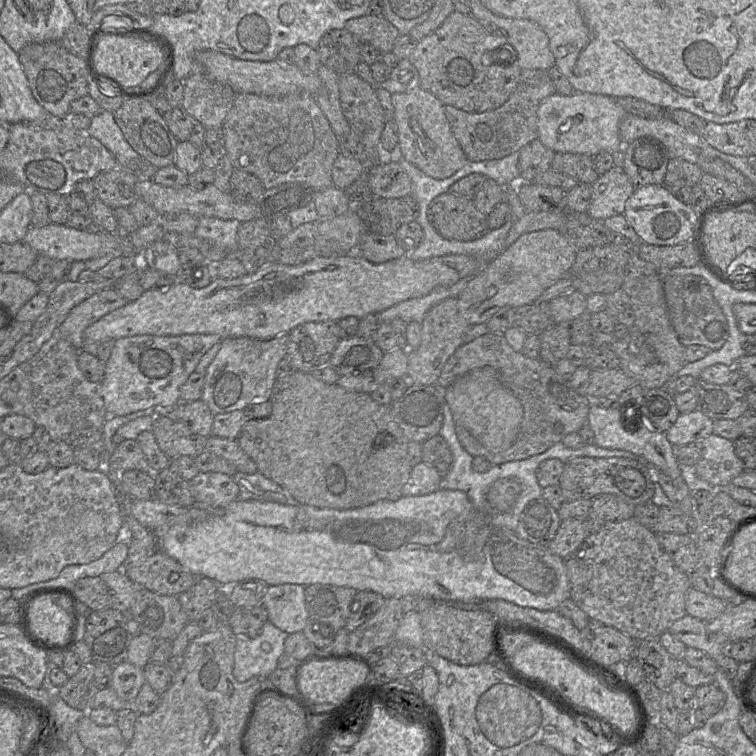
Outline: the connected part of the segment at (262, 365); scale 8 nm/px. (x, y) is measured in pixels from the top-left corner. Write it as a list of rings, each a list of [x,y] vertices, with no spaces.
[[[287,336],[269,340],[230,337],[220,341],[220,349],[207,367],[201,400],[214,414],[244,410],[260,400],[270,400],[279,362],[286,358]]]

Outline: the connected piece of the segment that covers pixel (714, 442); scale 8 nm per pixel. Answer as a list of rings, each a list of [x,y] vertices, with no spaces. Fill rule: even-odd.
[[[714,433],[702,440],[702,456],[695,465],[699,478],[718,489],[727,487],[744,471],[743,461],[736,455],[734,441]]]

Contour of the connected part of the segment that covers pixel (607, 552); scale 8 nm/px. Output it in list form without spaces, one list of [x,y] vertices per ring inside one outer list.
[[[637,519],[605,523],[596,533],[565,558],[570,598],[583,610],[592,623],[611,626],[635,641],[658,639],[670,626],[687,615],[686,596],[691,588],[690,575],[680,570],[661,547],[657,535]]]

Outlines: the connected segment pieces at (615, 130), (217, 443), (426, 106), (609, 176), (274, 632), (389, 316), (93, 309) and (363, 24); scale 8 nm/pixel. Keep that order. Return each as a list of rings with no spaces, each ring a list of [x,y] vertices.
[[[555,92],[539,105],[538,139],[554,152],[581,153],[591,157],[602,151],[623,150],[620,124],[626,114],[616,98],[608,95],[586,92],[561,95]]]
[[[210,435],[206,438],[205,450],[230,461],[240,472],[252,474],[258,471],[255,462],[242,450],[236,439]]]
[[[419,86],[404,93],[391,94],[391,97],[393,121],[397,125],[398,145],[403,158],[435,179],[448,178],[465,165],[468,159],[454,137],[443,103],[437,97]]]
[[[612,167],[591,184],[591,202],[587,214],[601,221],[623,215],[626,201],[635,189],[622,167]]]
[[[266,622],[255,638],[237,636],[233,676],[238,682],[251,678],[265,678],[277,668],[284,653],[284,642],[289,634]]]
[[[465,277],[450,286],[438,286],[429,294],[400,302],[378,314],[380,322],[390,323],[394,319],[402,319],[406,323],[421,323],[426,313],[446,298],[457,298],[471,277]]]
[[[114,288],[99,291],[75,306],[58,327],[58,332],[77,351],[82,351],[85,329],[127,303]]]
[[[370,13],[347,20],[344,28],[361,43],[371,44],[381,53],[392,51],[400,35],[397,28],[384,16]]]

